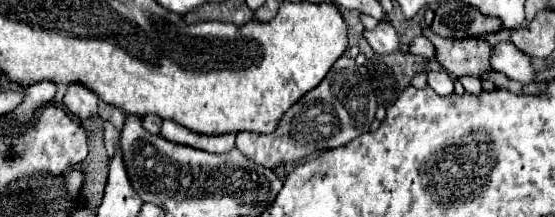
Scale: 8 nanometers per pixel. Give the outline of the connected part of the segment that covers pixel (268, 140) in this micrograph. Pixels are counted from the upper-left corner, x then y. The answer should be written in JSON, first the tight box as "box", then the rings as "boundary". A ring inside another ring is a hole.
{"box":[235,54,377,170],"boundary":[[[343,54],[327,72],[323,82],[297,100],[279,120],[271,134],[239,132],[235,134],[235,148],[243,152],[255,164],[275,170],[277,166],[287,166],[305,160],[307,156],[319,156],[325,148],[337,148],[353,138],[369,132],[375,120],[377,100],[369,82],[365,66],[357,66],[349,54]]]}

